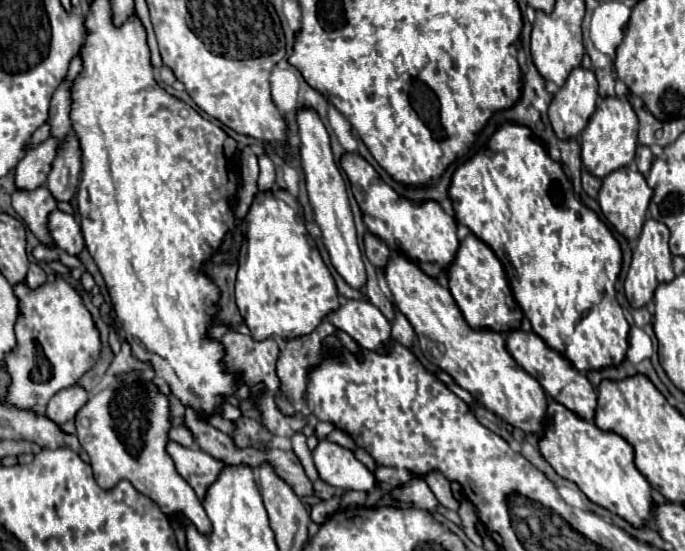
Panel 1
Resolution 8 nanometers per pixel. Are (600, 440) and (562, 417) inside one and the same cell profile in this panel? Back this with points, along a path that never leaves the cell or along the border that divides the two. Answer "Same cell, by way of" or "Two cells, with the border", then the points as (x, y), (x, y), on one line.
Same cell, by way of (590, 427), (565, 425), (557, 423)

